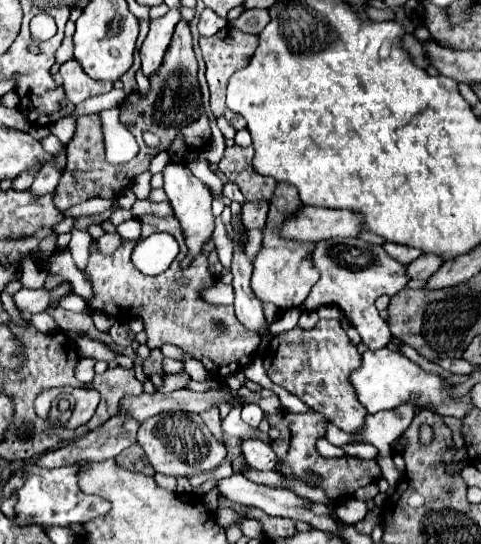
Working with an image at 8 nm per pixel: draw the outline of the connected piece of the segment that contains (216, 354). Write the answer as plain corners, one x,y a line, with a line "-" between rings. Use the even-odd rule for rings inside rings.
150,213
142,215
138,221
142,223
140,239
144,239
152,233
158,233
158,231
166,231
178,242
179,254
164,273
146,277
130,261
130,253
134,251
136,241
124,239
122,245
112,255
100,253
96,241
92,241
90,257
88,257
88,265
86,265
86,273
92,281
90,307
94,311
112,315
116,319
142,317
146,321
146,335
150,337
148,339
150,349
156,349
162,343
172,343
172,345
180,347
184,353
190,353
192,357
202,361
202,365
206,367
206,371
212,377
224,379
224,377
244,369
260,345
260,335
248,331
236,319
232,305
226,305
226,307
210,305
200,297
200,291
214,283
214,279
208,273
208,253
214,249
212,241
208,241
208,245
206,245
206,253
202,253
202,257
196,257
194,265
190,265
190,269
186,269
186,273
182,273
179,263
186,257
186,243
178,221
172,215
156,217
-
216,323
220,323
222,329
216,329

